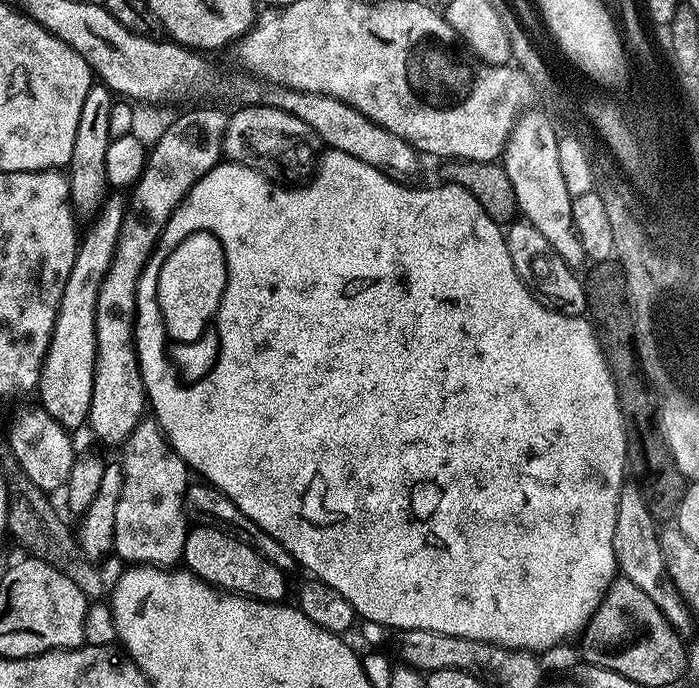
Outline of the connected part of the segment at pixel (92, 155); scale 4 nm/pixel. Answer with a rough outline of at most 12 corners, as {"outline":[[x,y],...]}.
{"outline":[[92,83],[68,176],[73,203],[95,213],[106,195],[114,93]]}

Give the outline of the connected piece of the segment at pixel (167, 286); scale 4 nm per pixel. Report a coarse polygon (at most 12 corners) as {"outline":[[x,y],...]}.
{"outline":[[195,232],[156,279],[163,331],[197,341],[228,281],[216,235]]}

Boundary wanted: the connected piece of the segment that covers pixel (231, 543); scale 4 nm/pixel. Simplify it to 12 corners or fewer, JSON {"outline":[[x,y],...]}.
{"outline":[[193,527],[182,564],[207,584],[280,602],[286,573],[217,528]]}

